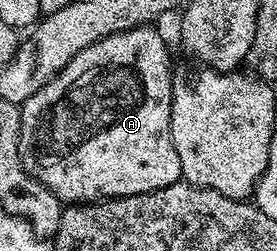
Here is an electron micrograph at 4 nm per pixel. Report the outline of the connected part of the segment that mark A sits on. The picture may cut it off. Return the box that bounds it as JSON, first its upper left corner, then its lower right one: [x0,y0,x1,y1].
[20,26,181,205]

